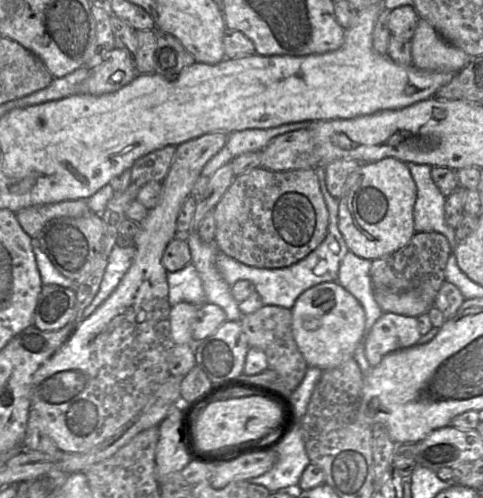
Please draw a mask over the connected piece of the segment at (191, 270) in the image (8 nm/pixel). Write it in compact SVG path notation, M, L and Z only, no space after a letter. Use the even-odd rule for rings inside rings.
M193 263L176 272L167 272L170 306L187 302L197 307L207 302L201 278Z

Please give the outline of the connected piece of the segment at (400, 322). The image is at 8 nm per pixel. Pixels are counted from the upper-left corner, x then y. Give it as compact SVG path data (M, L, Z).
M383 313L367 335L365 357L375 367L387 354L418 344L421 336L417 317Z

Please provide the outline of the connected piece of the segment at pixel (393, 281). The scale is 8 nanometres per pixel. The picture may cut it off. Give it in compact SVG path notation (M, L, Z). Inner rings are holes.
M416 232L398 251L372 261L370 277L374 292L390 294L422 290L435 301L445 282L445 268L450 254L447 238L438 232Z

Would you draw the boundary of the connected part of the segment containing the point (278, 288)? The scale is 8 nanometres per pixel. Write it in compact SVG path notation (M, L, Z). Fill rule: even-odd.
M321 189L329 213L328 233L324 241L307 257L284 268L257 268L243 264L223 252L216 256L216 267L223 279L232 286L238 280L249 280L255 285L255 291L261 296L264 305L276 305L292 309L298 297L307 289L323 282L335 282L345 255L349 248L339 230L339 201Z

